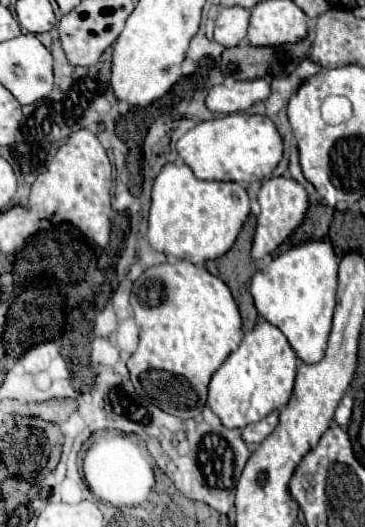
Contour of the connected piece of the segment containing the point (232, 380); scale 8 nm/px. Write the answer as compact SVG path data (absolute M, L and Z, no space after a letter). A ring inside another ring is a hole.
M259 316L255 328L245 334L239 348L229 354L223 366L213 374L207 404L229 428L245 428L249 422L265 418L269 412L283 408L291 394L297 372L297 354L285 334Z

